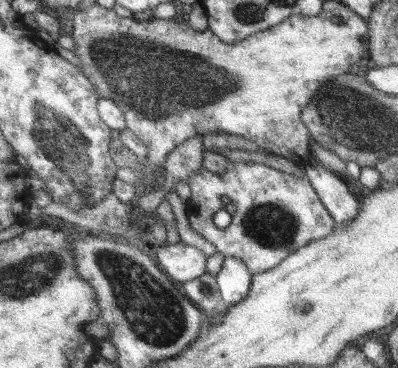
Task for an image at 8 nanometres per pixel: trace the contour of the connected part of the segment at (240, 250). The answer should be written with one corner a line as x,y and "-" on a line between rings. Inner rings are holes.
231,159
228,170
224,174
210,172
204,168
190,174
186,180
191,190
187,200
187,216
192,228
211,242
224,256
240,258
254,274
272,270
279,266
292,252
316,239
323,239
335,230
335,220
328,212
326,205
319,198
319,193
306,178
294,178
290,174
280,174
280,170
272,170
270,165
261,163
244,163
-
218,210
226,210
232,217
226,228
218,228
212,219

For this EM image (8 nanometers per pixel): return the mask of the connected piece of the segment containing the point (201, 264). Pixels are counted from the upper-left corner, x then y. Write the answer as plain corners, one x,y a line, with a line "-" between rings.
182,240
156,248
156,261
177,283
196,280
207,272
207,254

